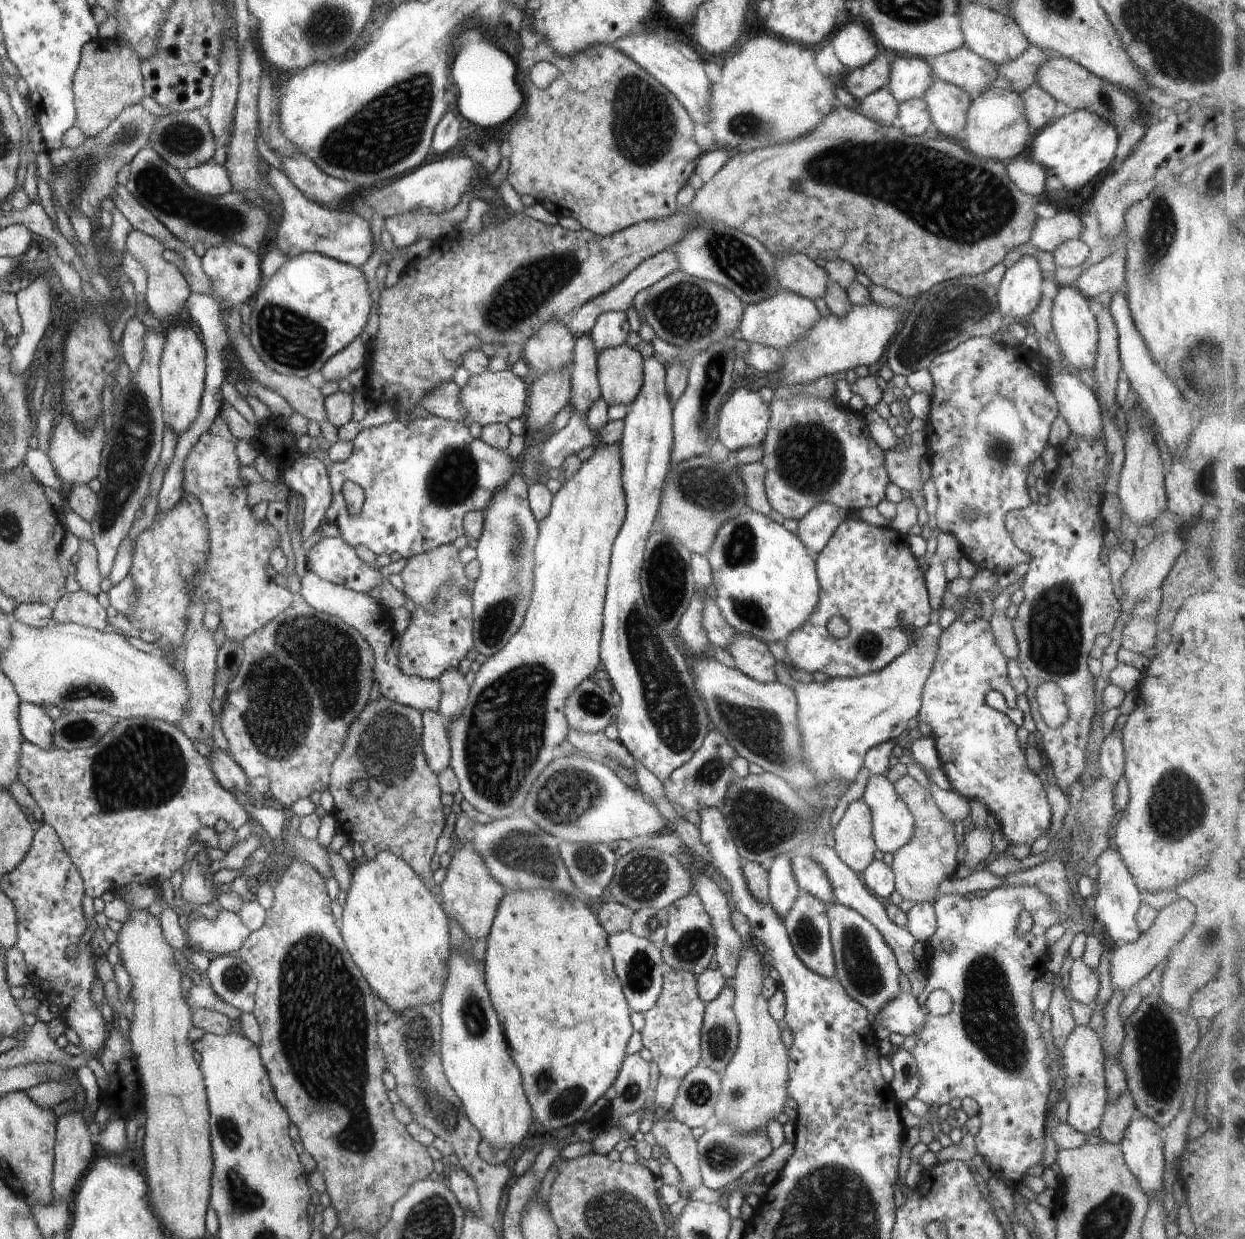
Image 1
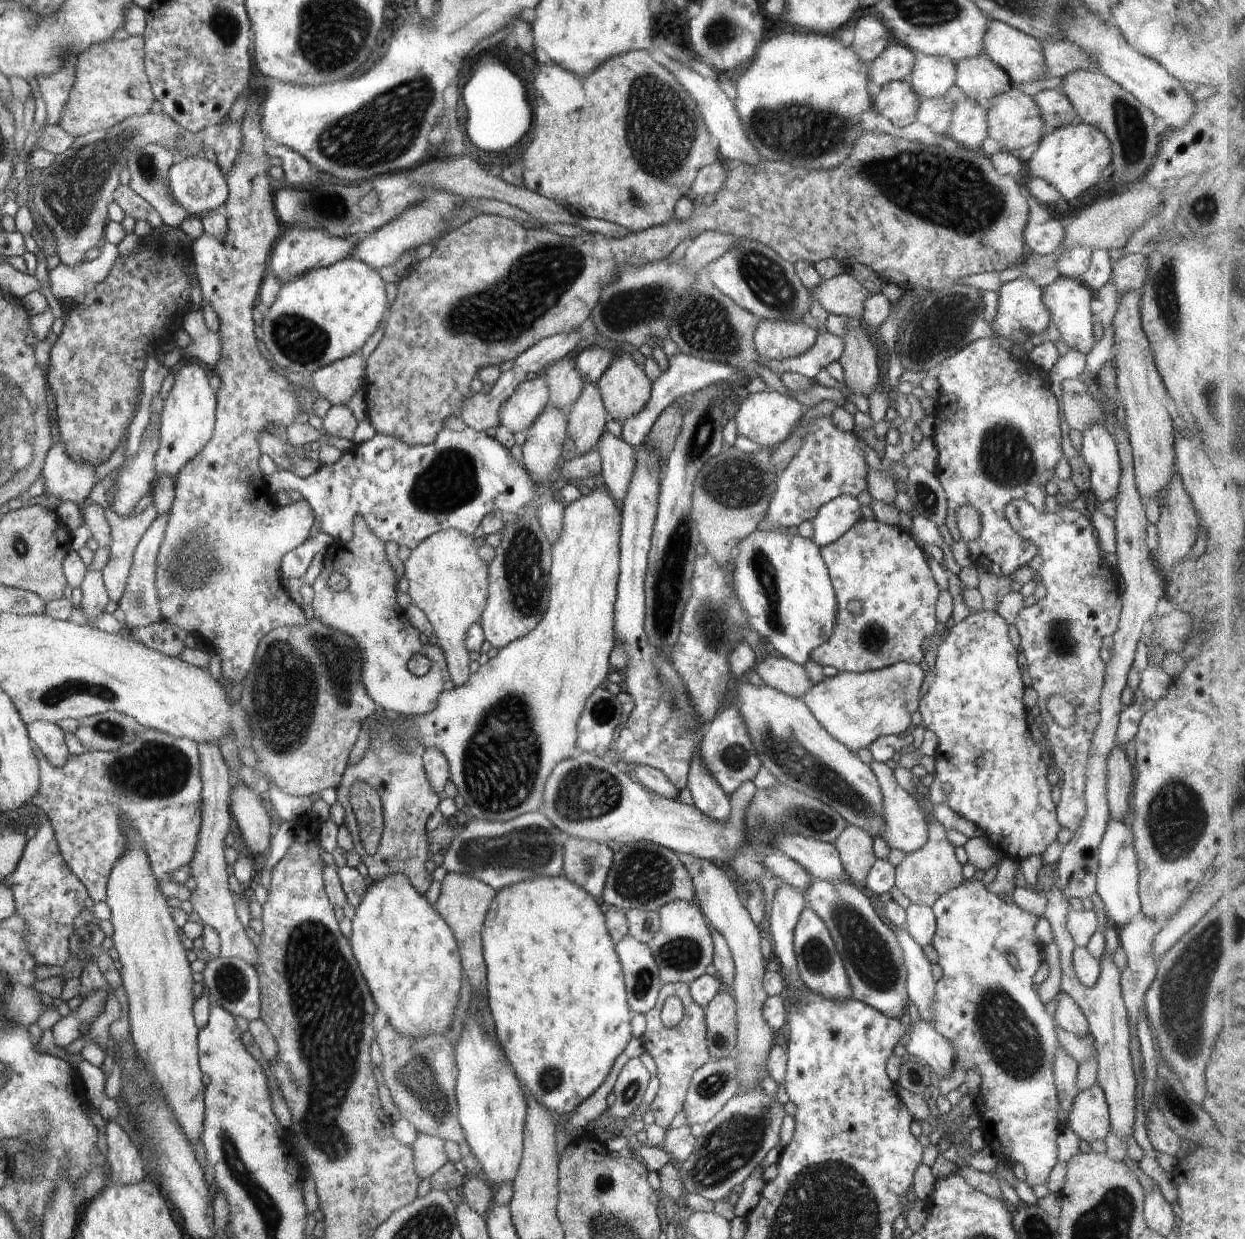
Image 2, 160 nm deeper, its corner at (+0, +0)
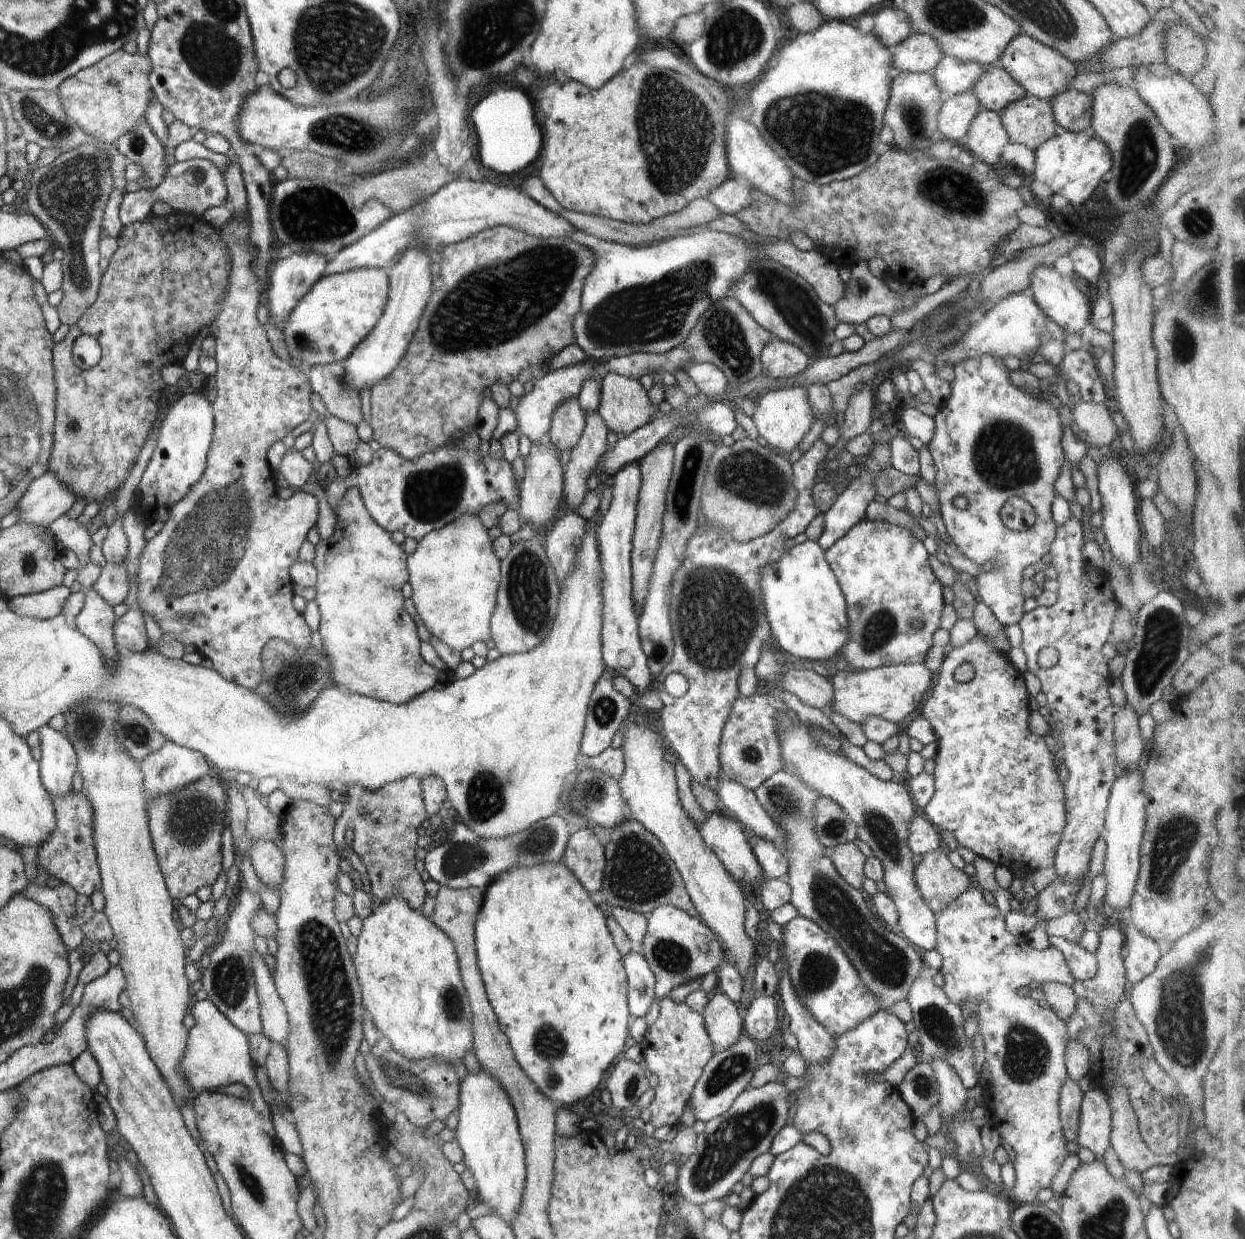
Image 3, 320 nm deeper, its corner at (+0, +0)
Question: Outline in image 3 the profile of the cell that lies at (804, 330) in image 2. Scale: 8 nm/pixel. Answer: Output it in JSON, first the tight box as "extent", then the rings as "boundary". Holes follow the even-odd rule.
{"extent":[761,336,810,379],"boundary":[[[774,336],[761,352],[762,374],[770,379],[792,379],[803,373],[810,363],[798,347]]]}

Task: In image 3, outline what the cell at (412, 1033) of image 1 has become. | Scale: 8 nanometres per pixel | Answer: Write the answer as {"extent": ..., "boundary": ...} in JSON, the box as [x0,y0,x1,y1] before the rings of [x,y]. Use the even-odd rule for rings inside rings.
{"extent":[364,1036,459,1129],"boundary":[[[384,1036],[371,1046],[370,1052],[364,1060],[374,1090],[412,1124],[426,1129],[434,1125],[434,1121],[445,1122],[447,1116],[458,1108],[459,1086],[454,1066],[433,1057],[421,1061],[408,1060],[396,1052]]]}

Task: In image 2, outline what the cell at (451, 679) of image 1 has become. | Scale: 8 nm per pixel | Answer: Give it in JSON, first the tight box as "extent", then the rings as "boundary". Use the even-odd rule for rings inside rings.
{"extent":[400,530,488,686],"boundary":[[[444,530],[436,534],[432,534],[430,538],[422,540],[414,550],[411,551],[410,557],[406,563],[400,565],[400,569],[404,572],[408,579],[410,589],[408,595],[412,602],[424,612],[427,620],[430,622],[434,633],[438,637],[437,645],[443,651],[449,678],[452,680],[454,686],[464,686],[466,680],[470,678],[471,660],[469,658],[469,651],[464,648],[464,638],[468,634],[468,628],[472,624],[480,624],[482,612],[486,607],[486,598],[488,598],[488,566],[480,560],[478,556],[478,548],[475,538],[466,536],[458,530]]]}

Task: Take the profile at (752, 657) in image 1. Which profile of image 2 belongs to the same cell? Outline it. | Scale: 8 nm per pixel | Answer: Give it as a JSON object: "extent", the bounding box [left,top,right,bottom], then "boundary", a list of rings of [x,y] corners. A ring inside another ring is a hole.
{"extent":[753,653,814,699],"boundary":[[[759,653],[753,671],[760,676],[767,686],[780,690],[788,696],[802,699],[802,696],[814,686],[808,678],[804,666],[790,662],[786,658],[778,658]]]}

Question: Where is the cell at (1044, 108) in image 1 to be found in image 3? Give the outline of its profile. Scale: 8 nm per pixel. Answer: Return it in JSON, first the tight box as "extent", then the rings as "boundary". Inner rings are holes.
{"extent":[1050,88,1092,133],"boundary":[[[1072,88],[1052,97],[1050,102],[1060,130],[1072,131],[1073,133],[1090,130],[1092,124],[1090,95]]]}

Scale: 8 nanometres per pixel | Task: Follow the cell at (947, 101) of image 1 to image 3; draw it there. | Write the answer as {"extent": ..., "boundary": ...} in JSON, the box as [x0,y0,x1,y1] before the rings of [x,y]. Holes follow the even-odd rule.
{"extent":[961,108,1009,168],"boundary":[[[981,108],[961,146],[977,159],[980,166],[995,168],[1002,165],[1001,154],[1008,143],[1009,136],[1001,115]]]}

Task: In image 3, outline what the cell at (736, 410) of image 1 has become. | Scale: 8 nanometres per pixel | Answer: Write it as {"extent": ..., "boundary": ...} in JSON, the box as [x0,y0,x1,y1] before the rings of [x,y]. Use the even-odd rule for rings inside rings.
{"extent":[752,387,814,454],"boundary":[[[806,387],[786,388],[761,396],[752,420],[758,430],[759,441],[781,454],[790,454],[810,432],[814,416],[808,402]]]}

